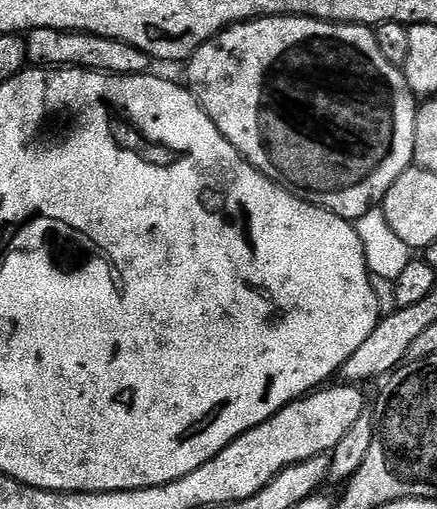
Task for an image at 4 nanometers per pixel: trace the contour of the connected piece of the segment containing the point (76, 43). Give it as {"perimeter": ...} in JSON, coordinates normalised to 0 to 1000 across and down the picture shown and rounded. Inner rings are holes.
{"perimeter":[[[80,55],[57,73],[57,81],[66,124],[78,130],[112,130],[128,136],[199,134],[206,141],[240,141],[256,149],[323,149],[346,139],[346,112],[311,98],[311,90],[293,90],[293,83],[236,71],[208,71],[201,63],[142,63],[135,55]]]}

